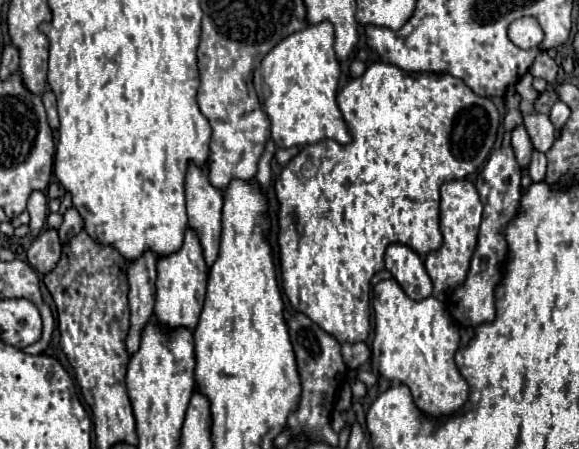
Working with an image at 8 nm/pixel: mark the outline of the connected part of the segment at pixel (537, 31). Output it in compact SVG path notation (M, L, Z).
M520 17L520 19L516 19L516 21L510 23L508 37L510 37L510 41L514 45L528 50L542 43L544 31L542 31L540 23L534 17Z

